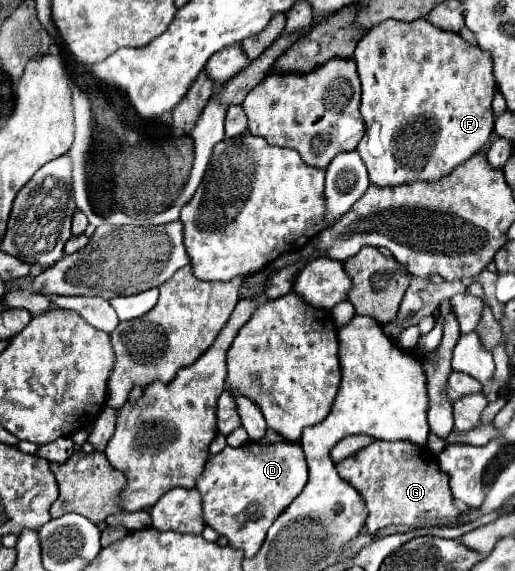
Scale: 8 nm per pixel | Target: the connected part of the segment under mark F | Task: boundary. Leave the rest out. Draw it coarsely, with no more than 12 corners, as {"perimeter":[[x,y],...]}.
{"perimeter":[[424,18],[360,38],[374,186],[488,144],[492,56]]}

